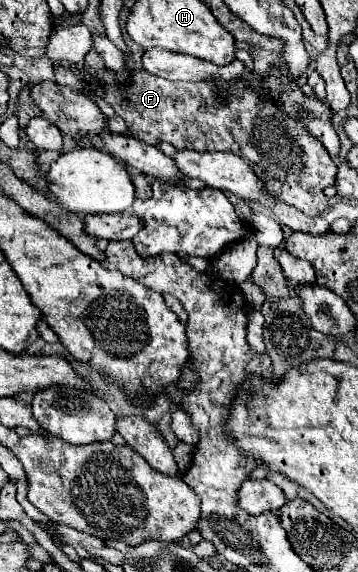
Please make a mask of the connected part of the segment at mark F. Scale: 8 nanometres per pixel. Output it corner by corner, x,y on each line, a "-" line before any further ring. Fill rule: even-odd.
135,71
131,73
129,79
125,79
123,83
117,83
115,87
93,87
91,93
97,95
99,99
107,101
115,113
119,117
125,119
129,131
133,137
137,137
143,143
151,143
151,145
159,145
161,141
171,143
177,151
183,149
207,149
207,151
227,151
227,153
235,153
239,157
243,157
255,171
259,171
259,177
263,177
263,181
267,181
267,189
271,189
271,193
275,193
275,197
279,197
281,201
287,201
289,205
297,207
299,211
307,213
309,217
321,215
327,207
329,207
329,199
325,197
323,189
335,183
335,163
331,161
331,157
325,153
323,145
319,141
315,141
315,137
311,137
311,133
307,133
307,129
303,129
303,123
287,117
275,101
269,101
269,91
259,87
259,85
245,85
245,83
259,83
261,75
259,73
249,73
247,81
231,81
231,87
227,91
227,99
221,101
217,97
217,89
215,85
211,85
209,81
203,83
179,83
179,81
167,81
163,77
155,77
151,73
143,71

